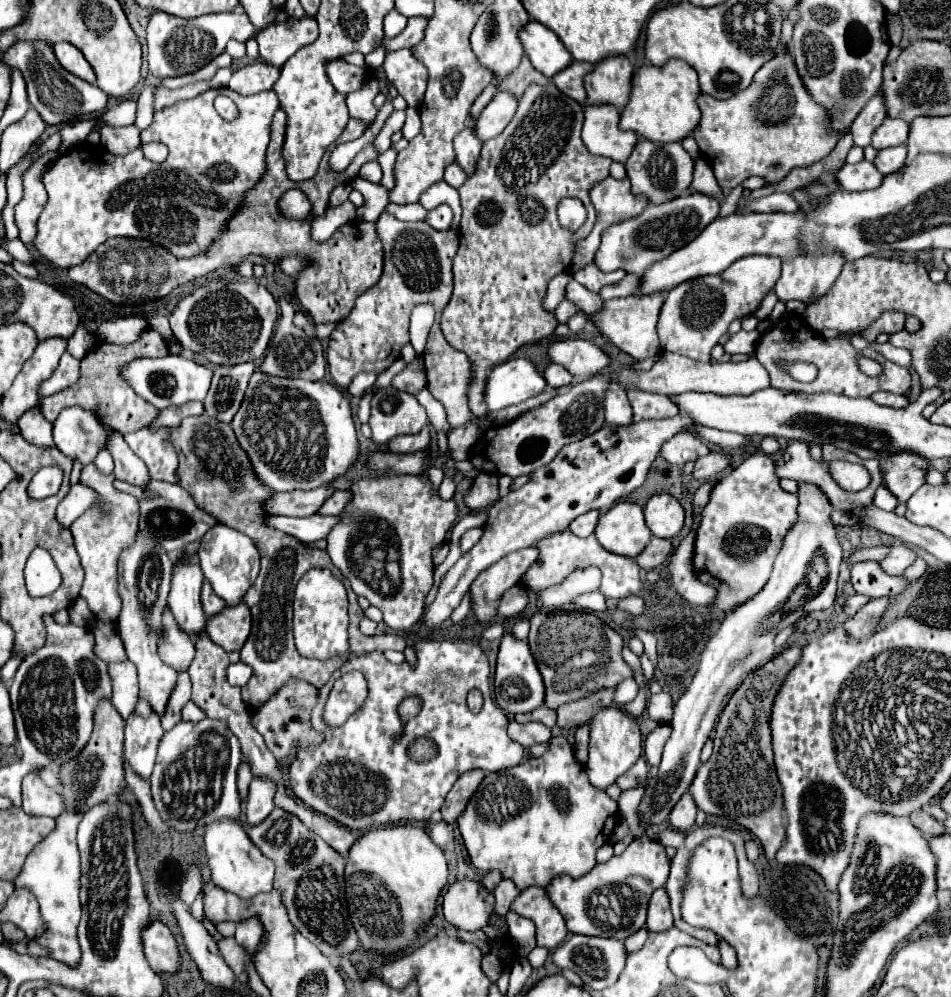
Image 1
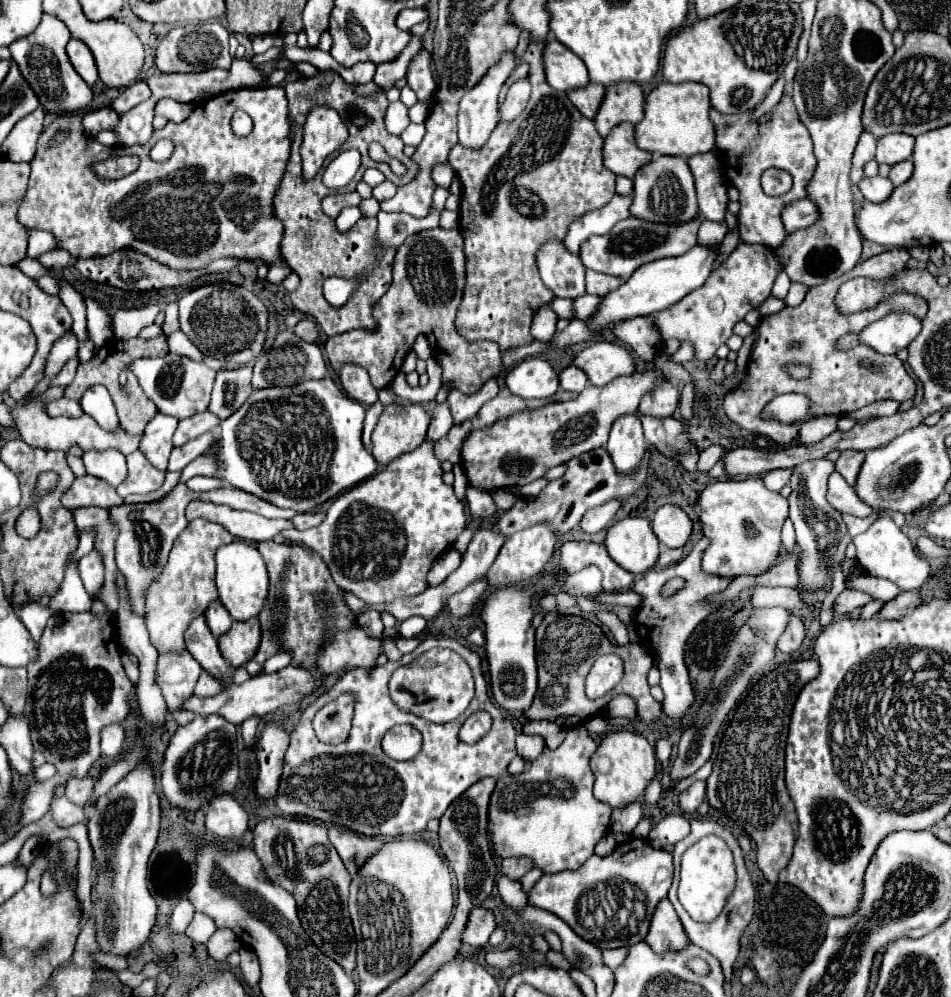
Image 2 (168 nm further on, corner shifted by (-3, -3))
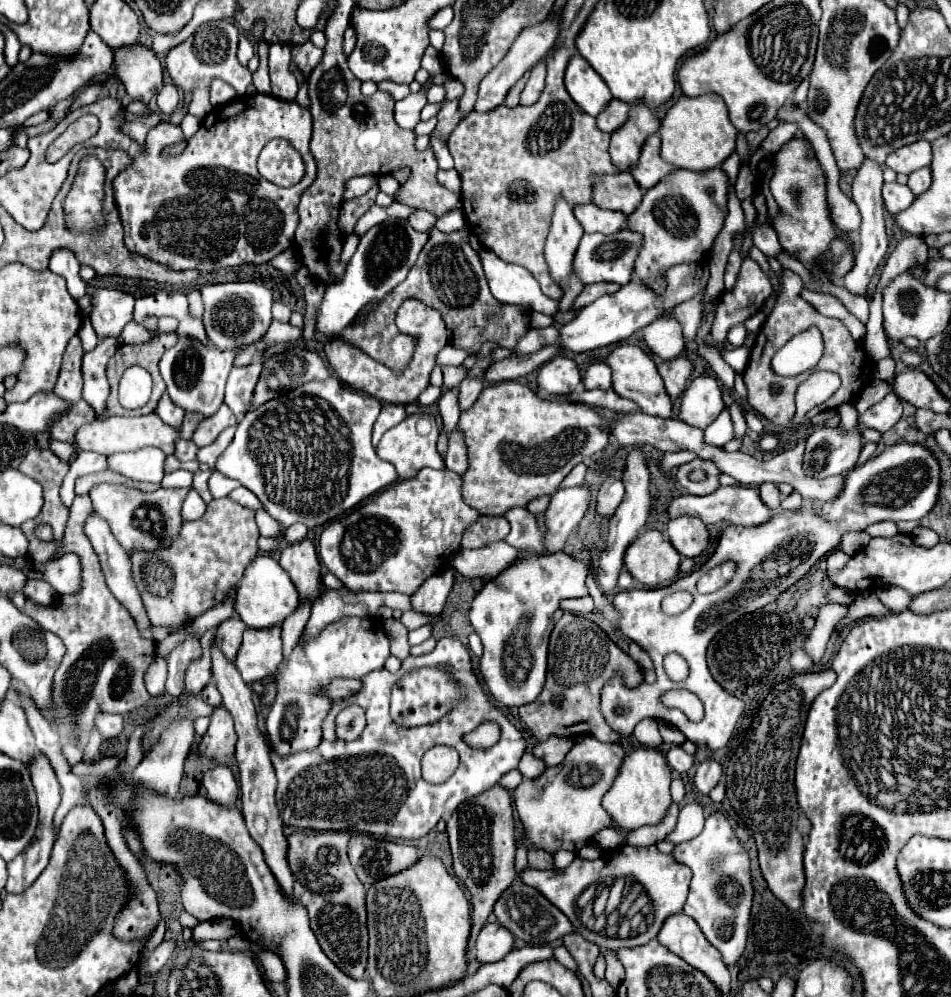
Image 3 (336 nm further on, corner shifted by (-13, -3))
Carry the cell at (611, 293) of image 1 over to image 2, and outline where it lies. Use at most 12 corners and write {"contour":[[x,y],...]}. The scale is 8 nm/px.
{"contour":[[581,295],[575,299],[575,319],[595,313],[601,297]]}

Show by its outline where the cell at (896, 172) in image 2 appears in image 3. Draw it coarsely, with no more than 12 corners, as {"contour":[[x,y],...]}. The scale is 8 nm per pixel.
{"contour":[[931,169],[909,175],[909,189],[919,195],[931,185]]}

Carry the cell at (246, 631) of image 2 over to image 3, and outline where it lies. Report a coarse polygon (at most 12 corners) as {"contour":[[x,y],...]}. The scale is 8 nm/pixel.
{"contour":[[281,627],[245,629],[235,665],[245,683],[281,665]]}

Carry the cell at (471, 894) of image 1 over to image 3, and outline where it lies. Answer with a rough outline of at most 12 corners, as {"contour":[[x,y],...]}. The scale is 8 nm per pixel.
{"contour":[[487,923],[475,945],[481,963],[503,959],[513,935],[499,923]]}

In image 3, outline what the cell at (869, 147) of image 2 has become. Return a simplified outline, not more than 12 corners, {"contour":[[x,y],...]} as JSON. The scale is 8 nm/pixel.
{"contour":[[865,157],[853,179],[861,213],[855,265],[843,285],[857,295],[887,253],[883,165]]}

